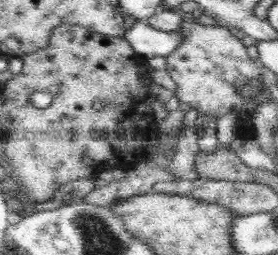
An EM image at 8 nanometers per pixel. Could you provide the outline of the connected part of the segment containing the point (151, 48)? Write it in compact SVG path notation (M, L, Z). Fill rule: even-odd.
M137 21L129 28L124 30L122 36L142 59L149 61L152 57L171 54L179 43L184 42L184 36L180 30L163 31L146 25L145 21Z

